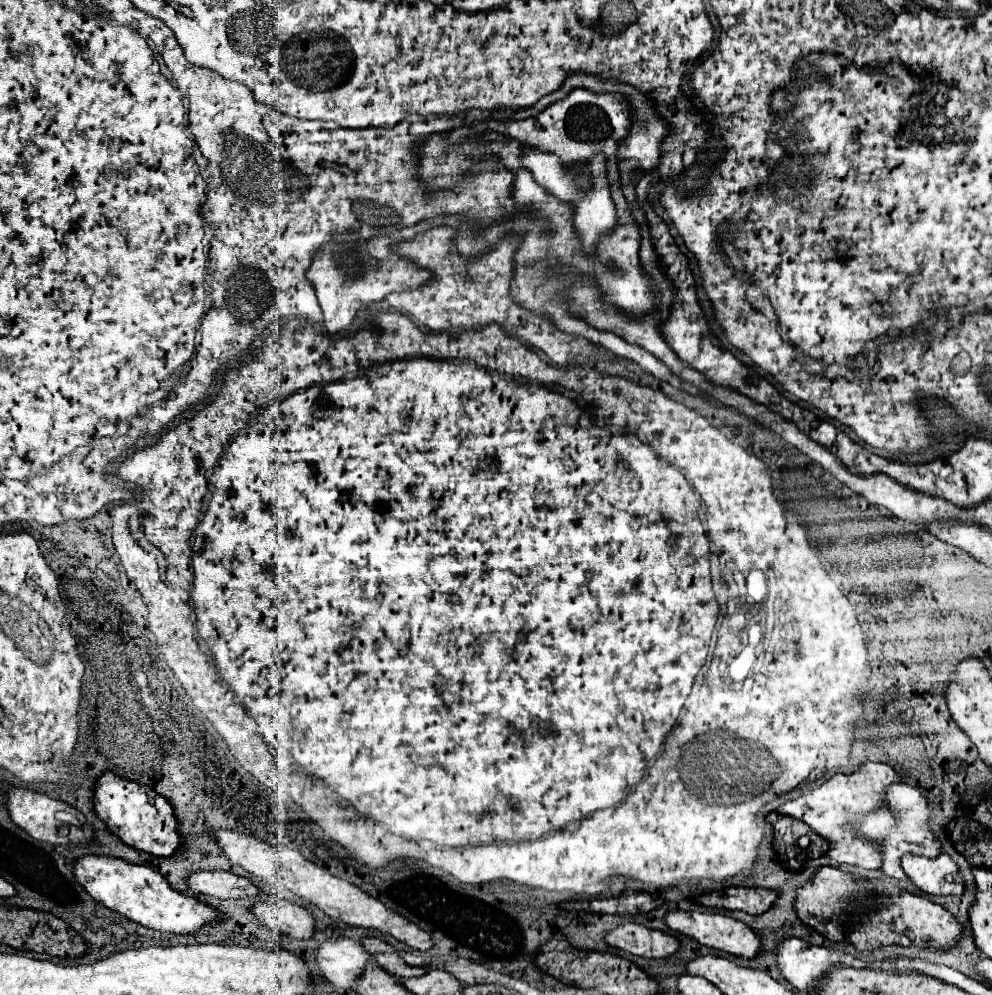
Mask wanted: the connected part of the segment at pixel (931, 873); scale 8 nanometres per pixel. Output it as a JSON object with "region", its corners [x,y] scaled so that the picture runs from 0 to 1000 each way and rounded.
{"region":[[[913,857],[907,869],[913,881],[935,899],[968,899],[972,893],[966,871],[954,857],[942,863]]]}

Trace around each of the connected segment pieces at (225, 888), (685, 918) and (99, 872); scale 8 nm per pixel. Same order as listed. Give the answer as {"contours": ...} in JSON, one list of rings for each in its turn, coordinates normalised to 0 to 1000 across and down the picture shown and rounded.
{"contours":[[[[198,875],[190,879],[188,887],[196,897],[212,899],[218,904],[258,902],[262,897],[254,885],[230,875]]],[[[673,916],[669,920],[669,928],[677,934],[677,936],[683,936],[692,942],[698,942],[702,944],[706,950],[712,950],[712,952],[718,952],[718,954],[726,954],[726,956],[732,956],[732,958],[738,958],[738,960],[746,960],[746,962],[760,962],[768,950],[766,950],[766,944],[762,942],[762,938],[748,926],[742,926],[734,920],[726,920],[726,918],[706,918],[706,916]]],[[[107,859],[79,861],[77,869],[73,869],[73,879],[95,906],[151,934],[171,938],[196,938],[206,928],[214,928],[220,924],[220,918],[212,910],[175,895],[159,875],[147,869],[129,867],[123,861]]]]}

